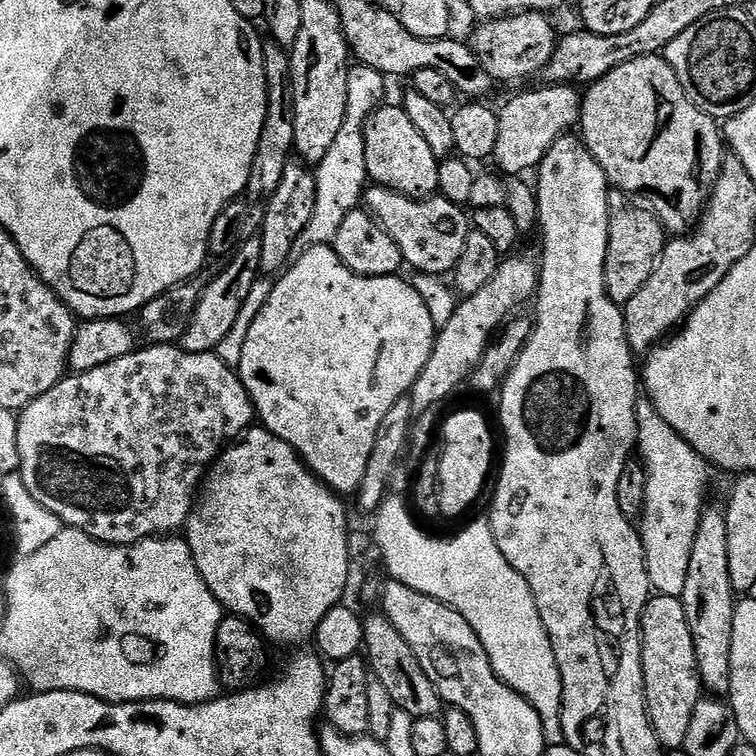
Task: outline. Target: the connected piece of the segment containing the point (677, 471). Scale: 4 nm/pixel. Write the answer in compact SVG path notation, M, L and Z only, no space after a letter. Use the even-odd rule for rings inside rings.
M641 398L636 401L636 447L638 459L646 470L646 502L644 515L638 524L640 540L644 543L644 557L648 571L648 583L653 593L661 596L680 596L686 590L686 574L690 571L690 550L694 550L694 534L698 534L698 522L704 513L708 483L712 480L714 469L707 460L702 459L695 450L658 414L651 400Z

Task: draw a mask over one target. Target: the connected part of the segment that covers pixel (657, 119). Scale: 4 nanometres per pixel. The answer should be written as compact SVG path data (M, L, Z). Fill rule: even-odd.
M663 55L634 58L634 62L622 62L622 66L614 66L614 70L610 70L608 74L595 80L593 84L587 85L583 89L580 101L578 136L590 150L590 154L598 162L598 166L602 166L609 185L629 197L643 198L647 201L651 212L660 219L661 226L668 234L687 234L696 227L704 206L708 202L708 194L716 185L716 179L720 173L720 168L724 165L726 155L726 141L722 135L721 125L713 117L707 116L701 108L692 105L690 98L682 90L682 82L678 82L678 74L674 74L674 70L668 65L668 61Z

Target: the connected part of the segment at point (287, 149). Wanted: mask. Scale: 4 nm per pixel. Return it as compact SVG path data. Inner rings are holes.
M264 40L262 62L266 70L266 122L262 122L262 134L258 138L258 150L254 150L254 166L250 166L250 178L246 189L251 207L263 209L265 203L274 198L278 182L294 156L294 90L292 89L292 57L289 49L275 40Z

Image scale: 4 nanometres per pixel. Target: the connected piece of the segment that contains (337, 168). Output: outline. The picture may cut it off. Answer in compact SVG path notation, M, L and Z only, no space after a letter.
M356 64L349 69L346 119L342 122L342 128L338 130L338 135L326 157L315 167L317 197L314 202L313 217L290 250L289 264L298 261L314 246L331 244L338 234L339 227L342 226L344 217L359 207L368 182L364 123L368 120L369 114L381 107L385 101L386 84L386 78L372 67Z

